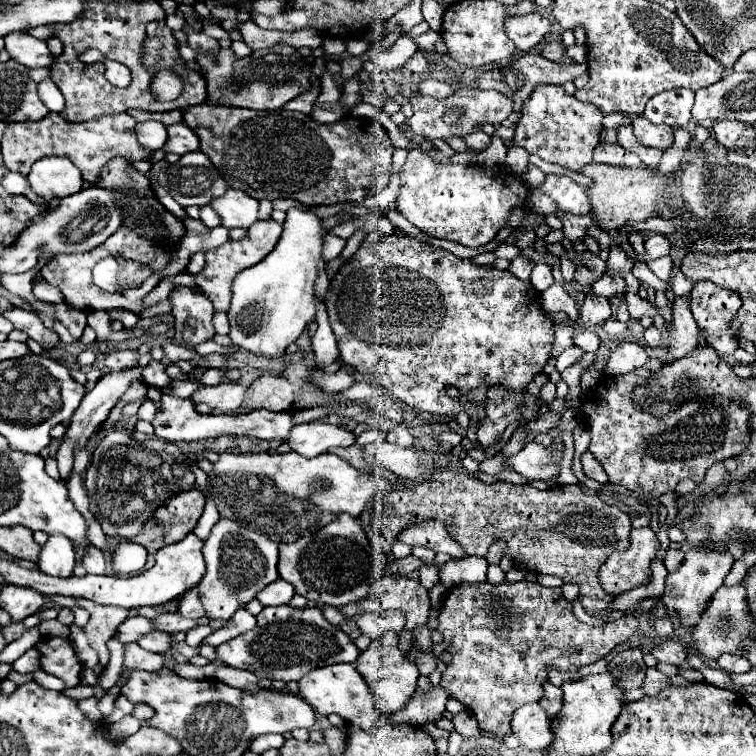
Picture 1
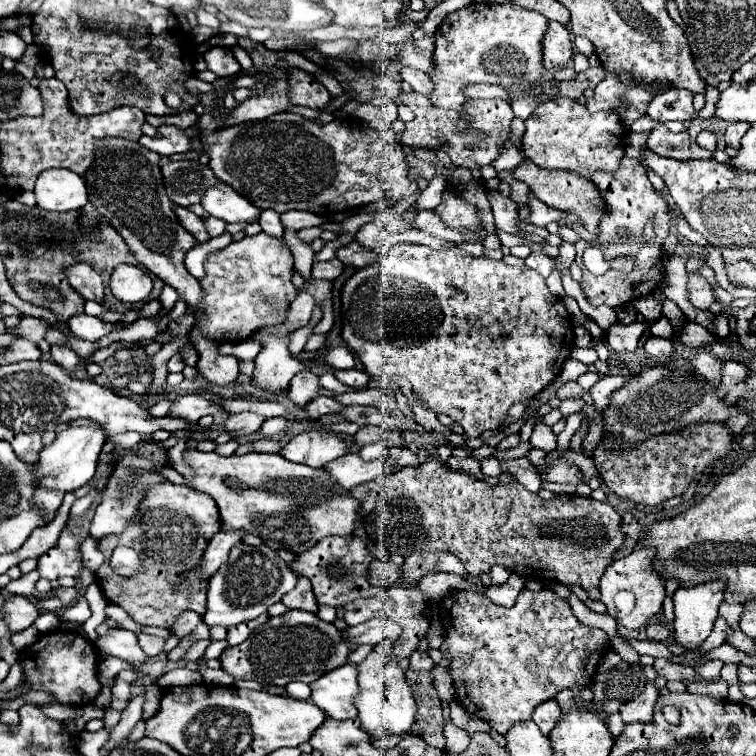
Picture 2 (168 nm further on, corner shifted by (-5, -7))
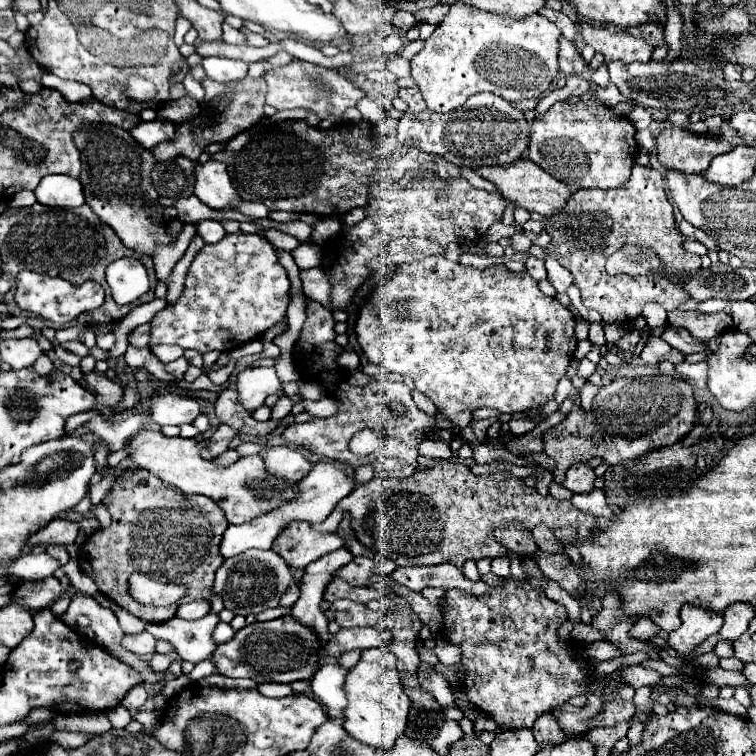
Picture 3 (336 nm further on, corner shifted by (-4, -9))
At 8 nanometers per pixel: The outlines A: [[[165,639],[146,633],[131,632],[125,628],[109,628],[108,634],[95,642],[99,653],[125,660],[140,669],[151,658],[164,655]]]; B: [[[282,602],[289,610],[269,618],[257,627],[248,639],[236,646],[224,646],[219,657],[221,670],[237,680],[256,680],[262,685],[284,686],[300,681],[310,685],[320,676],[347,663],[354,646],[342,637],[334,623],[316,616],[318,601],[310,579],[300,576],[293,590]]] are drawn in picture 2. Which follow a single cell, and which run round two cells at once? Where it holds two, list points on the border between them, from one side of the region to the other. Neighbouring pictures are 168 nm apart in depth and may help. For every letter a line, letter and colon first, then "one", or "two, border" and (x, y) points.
A: two, border (137, 634), (137, 643), (149, 658)
B: two, border (289, 609), (304, 609), (315, 614)

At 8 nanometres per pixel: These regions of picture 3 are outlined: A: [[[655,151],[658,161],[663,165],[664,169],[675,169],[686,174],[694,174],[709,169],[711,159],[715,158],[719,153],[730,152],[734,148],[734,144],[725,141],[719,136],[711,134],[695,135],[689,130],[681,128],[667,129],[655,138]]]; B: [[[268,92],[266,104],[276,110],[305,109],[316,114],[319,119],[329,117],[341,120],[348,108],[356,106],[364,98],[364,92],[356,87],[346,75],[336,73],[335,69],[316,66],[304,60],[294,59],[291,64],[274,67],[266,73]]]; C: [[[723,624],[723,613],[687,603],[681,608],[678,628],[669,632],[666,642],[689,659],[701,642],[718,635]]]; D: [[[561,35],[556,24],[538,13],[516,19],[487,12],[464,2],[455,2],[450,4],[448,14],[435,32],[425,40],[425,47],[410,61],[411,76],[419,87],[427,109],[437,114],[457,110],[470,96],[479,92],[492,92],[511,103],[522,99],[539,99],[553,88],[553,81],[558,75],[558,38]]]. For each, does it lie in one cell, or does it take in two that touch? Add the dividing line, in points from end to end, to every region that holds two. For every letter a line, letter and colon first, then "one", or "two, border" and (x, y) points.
A: one
B: one
C: one
D: one

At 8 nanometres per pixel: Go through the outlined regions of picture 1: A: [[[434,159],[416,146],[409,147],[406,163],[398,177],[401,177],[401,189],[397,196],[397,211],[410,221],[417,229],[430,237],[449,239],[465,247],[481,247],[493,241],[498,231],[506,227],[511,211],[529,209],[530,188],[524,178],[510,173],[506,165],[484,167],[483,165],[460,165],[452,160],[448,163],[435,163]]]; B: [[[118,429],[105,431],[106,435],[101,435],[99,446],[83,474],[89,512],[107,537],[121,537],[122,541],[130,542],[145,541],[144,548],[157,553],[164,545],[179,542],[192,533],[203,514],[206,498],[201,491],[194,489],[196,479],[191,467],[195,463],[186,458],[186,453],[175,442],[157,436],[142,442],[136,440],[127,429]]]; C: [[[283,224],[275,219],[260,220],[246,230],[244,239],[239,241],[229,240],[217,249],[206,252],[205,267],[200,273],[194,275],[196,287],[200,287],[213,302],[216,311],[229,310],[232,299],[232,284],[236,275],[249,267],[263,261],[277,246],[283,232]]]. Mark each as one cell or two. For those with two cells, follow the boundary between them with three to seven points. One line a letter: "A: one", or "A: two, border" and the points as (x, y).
A: one
B: two, border (193, 489), (171, 496), (145, 522), (140, 531), (129, 540)
C: one

